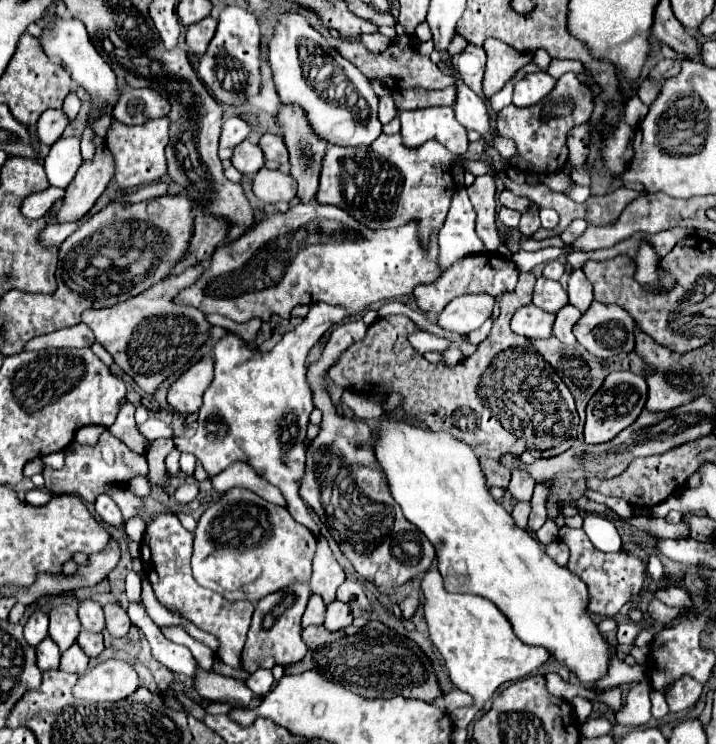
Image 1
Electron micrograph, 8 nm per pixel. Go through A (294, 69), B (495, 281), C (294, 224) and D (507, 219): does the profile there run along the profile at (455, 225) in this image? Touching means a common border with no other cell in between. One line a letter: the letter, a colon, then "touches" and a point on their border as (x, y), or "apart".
A: apart
B: touches (463, 257)
C: touches (437, 253)
D: apart

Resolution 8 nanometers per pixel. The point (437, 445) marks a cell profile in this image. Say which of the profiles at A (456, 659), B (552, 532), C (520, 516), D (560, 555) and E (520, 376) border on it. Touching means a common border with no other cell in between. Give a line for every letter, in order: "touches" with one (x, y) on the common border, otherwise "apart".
A: touches (496, 607)
B: touches (537, 540)
C: touches (516, 523)
D: touches (552, 558)
E: touches (468, 445)

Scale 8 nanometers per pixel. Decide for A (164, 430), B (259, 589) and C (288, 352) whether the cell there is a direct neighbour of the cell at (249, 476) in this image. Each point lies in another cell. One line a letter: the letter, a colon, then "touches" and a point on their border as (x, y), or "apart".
A: apart
B: touches (257, 494)
C: touches (256, 473)

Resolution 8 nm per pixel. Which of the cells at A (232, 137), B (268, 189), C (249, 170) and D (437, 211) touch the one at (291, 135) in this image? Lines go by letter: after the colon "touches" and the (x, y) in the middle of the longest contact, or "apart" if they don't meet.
A: apart
B: touches (295, 181)
C: apart
D: touches (319, 175)

